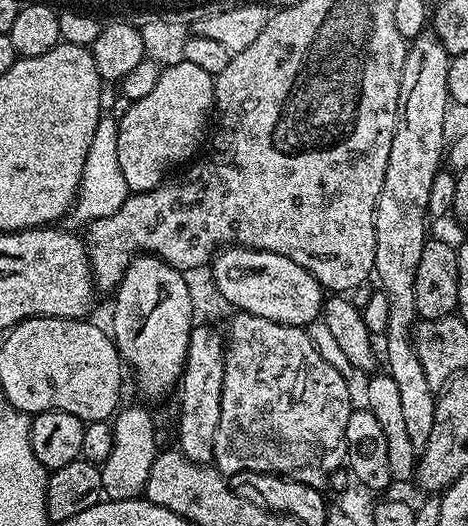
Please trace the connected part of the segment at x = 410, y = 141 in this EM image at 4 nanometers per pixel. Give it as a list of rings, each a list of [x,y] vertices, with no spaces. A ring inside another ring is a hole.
[[[423,31],[418,37],[412,38],[408,42],[405,51],[405,62],[403,63],[403,75],[399,79],[399,111],[397,112],[397,130],[395,131],[395,139],[391,139],[391,155],[387,155],[387,175],[383,175],[383,187],[379,191],[379,199],[375,207],[375,281],[378,281],[380,292],[387,295],[388,318],[387,327],[383,334],[385,340],[385,357],[383,353],[383,365],[387,370],[391,379],[395,379],[395,383],[399,390],[401,409],[403,411],[403,419],[405,420],[405,430],[411,439],[411,447],[415,447],[417,454],[421,454],[427,447],[427,439],[431,439],[431,426],[435,424],[435,407],[437,406],[438,394],[427,383],[427,374],[423,372],[423,363],[419,363],[419,355],[413,346],[413,330],[419,320],[417,316],[417,308],[415,307],[415,267],[419,267],[419,255],[423,255],[423,247],[427,240],[425,234],[425,221],[427,222],[427,214],[429,211],[429,200],[431,199],[431,183],[435,183],[435,175],[442,168],[443,158],[447,153],[447,137],[445,141],[445,112],[451,106],[451,98],[449,96],[449,52],[443,47],[440,41],[432,31]]]

